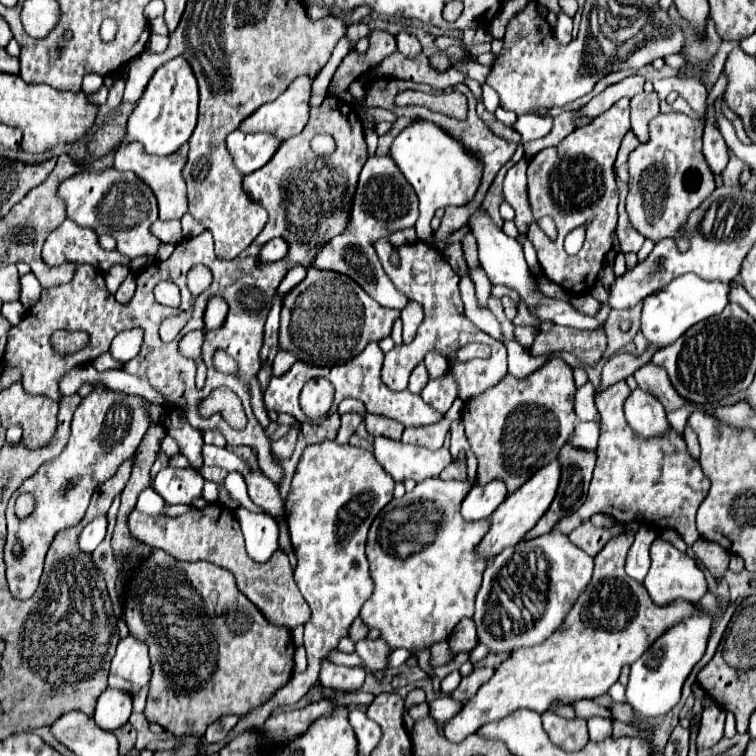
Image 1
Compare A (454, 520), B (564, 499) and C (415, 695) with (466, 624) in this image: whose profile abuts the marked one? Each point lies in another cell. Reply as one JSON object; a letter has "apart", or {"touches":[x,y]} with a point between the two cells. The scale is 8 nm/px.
{"A":{"touches":[456,624]},"B":"apart","C":"apart"}

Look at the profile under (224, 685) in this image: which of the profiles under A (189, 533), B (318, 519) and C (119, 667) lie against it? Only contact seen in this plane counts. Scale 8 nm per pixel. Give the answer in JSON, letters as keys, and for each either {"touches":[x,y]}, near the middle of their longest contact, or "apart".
{"A":{"touches":[235,582]},"B":{"touches":[268,696]},"C":{"touches":[147,652]}}

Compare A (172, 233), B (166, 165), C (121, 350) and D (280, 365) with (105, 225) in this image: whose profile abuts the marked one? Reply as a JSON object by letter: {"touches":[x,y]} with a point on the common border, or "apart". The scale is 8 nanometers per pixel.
{"A":{"touches":[154,234]},"B":{"touches":[144,183]},"C":"apart","D":"apart"}

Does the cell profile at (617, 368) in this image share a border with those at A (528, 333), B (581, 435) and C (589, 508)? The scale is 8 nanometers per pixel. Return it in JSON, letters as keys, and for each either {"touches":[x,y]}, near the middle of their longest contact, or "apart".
{"A":"apart","B":"apart","C":{"touches":[610,385]}}

